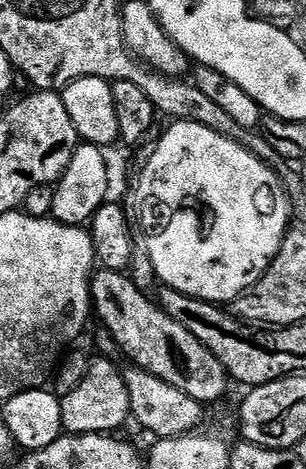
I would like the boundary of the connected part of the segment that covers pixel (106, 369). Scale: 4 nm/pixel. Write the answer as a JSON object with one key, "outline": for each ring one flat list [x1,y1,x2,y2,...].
{"outline":[[96,358,84,377,60,401,64,432,74,436,112,434,130,420,130,394,126,394,124,373,112,358]]}

